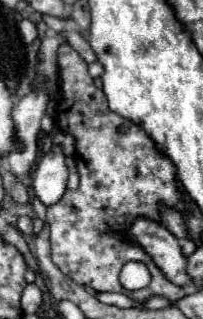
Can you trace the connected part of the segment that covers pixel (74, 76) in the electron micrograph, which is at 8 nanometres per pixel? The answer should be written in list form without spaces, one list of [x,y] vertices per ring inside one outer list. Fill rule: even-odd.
[[[60,44],[60,48],[58,48],[58,70],[60,70],[60,96],[62,96],[62,98],[60,98],[60,102],[58,102],[58,106],[56,106],[54,120],[56,120],[58,130],[62,130],[64,134],[74,136],[74,140],[76,140],[76,154],[78,154],[78,156],[74,156],[74,158],[76,158],[78,174],[80,174],[80,186],[78,186],[76,190],[66,190],[66,194],[62,196],[62,200],[60,200],[58,204],[54,204],[52,208],[48,208],[46,224],[48,224],[50,230],[52,260],[54,260],[54,264],[56,264],[66,276],[70,276],[72,280],[76,280],[78,284],[84,284],[84,286],[94,288],[96,292],[124,292],[126,296],[130,296],[130,298],[134,298],[134,300],[146,300],[146,298],[152,296],[152,294],[160,294],[160,296],[164,296],[164,298],[168,298],[168,300],[178,300],[180,296],[184,296],[184,288],[172,284],[172,282],[160,272],[160,268],[154,264],[154,260],[144,252],[144,248],[138,246],[138,244],[132,240],[132,236],[128,236],[128,230],[130,230],[130,226],[134,224],[134,220],[138,220],[138,218],[148,218],[148,220],[160,222],[160,208],[158,208],[160,204],[162,204],[162,206],[168,206],[168,208],[174,208],[174,206],[178,206],[178,204],[182,202],[182,194],[180,194],[178,184],[176,184],[176,166],[166,158],[166,154],[164,154],[160,148],[156,148],[154,140],[152,140],[152,138],[150,138],[150,136],[148,136],[138,124],[134,124],[134,122],[130,122],[130,120],[124,120],[122,116],[116,116],[116,114],[108,108],[108,102],[104,100],[104,92],[98,90],[98,88],[94,86],[94,80],[92,80],[90,74],[88,74],[88,64],[84,64],[84,60],[78,56],[78,52],[76,52],[70,44]],[[122,124],[128,126],[128,132],[126,132],[126,134],[118,134],[118,126],[122,126]],[[130,260],[134,260],[134,262],[144,262],[144,264],[150,268],[150,272],[152,272],[152,282],[150,282],[146,288],[136,290],[136,292],[128,292],[128,290],[124,290],[122,284],[118,282],[118,274],[120,274],[122,266],[124,266],[126,262],[130,262]]]

